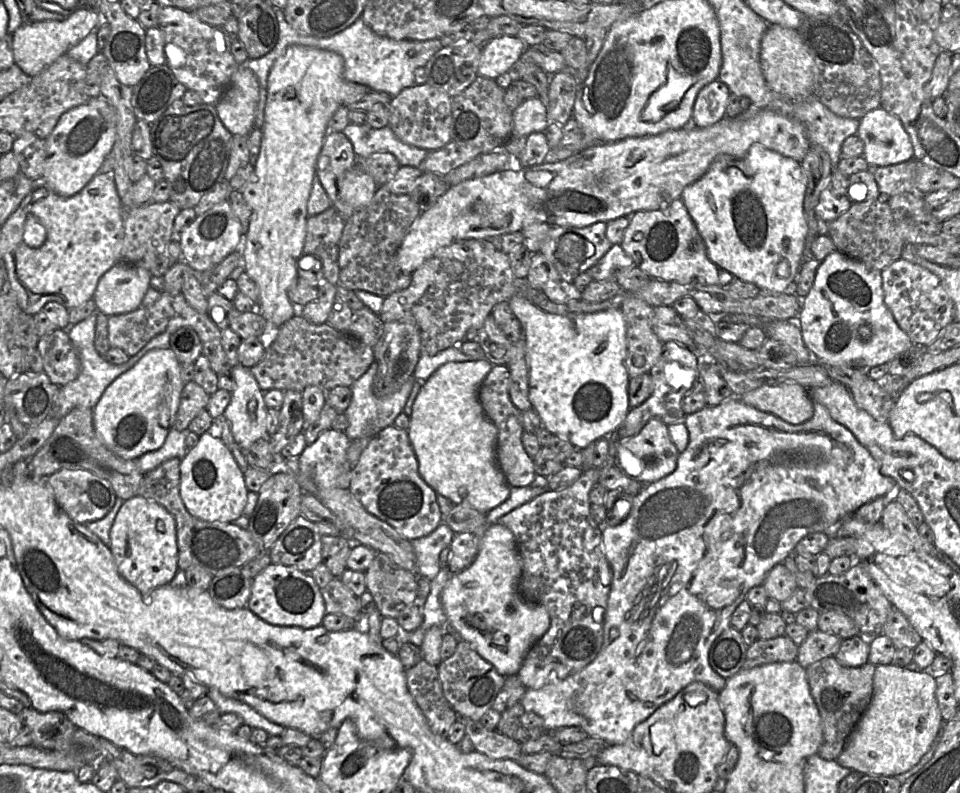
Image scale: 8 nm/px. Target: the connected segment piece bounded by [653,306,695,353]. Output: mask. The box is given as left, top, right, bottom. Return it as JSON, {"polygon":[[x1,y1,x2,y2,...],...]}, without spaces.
{"polygon":[[672,306,653,307,653,329,663,343,675,341,695,353,695,343,684,325,683,318]]}

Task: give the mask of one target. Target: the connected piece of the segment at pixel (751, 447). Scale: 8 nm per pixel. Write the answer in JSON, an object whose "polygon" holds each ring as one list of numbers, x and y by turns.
{"polygon":[[736,397,685,415,683,422,689,432,689,443,679,454,675,471,654,483,644,484,643,489,634,496,629,516,621,524,602,527,603,549,612,570,612,582,603,642,598,655,584,669,566,679,549,683,540,689,528,689,521,700,526,712,534,712,543,718,544,733,561,727,577,726,588,736,602,738,609,745,623,744,639,723,690,683,702,682,719,693,727,679,711,668,709,651,718,636,731,626,732,613,741,601,746,600,747,592,755,585,762,585,765,576,775,565,783,563,786,557,794,554,801,539,811,533,831,531,842,519,853,515,861,506,885,496,896,485,893,478,881,473,880,466,870,451,849,429,835,421,820,403,814,403,813,416,802,424,790,424,772,414,758,411]]}

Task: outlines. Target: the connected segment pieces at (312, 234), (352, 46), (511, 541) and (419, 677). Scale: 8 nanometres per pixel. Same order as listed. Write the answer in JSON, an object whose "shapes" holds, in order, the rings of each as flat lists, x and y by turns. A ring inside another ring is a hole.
{"shapes":[[[334,207,307,218,303,254,320,258,323,276,330,283,339,281,338,245,345,219]],[[273,5,275,14,279,25,279,38,275,47,264,56,257,59,248,59,245,63,239,64,241,66,247,66,255,74,261,89,266,89,267,79,269,72,275,62,275,60,284,54,286,48,290,45,297,44,328,51,333,51,340,54,344,59,344,77,356,84,367,86,371,90,384,91,393,97,399,94,405,88,415,85,414,74,415,70,419,67,425,67,428,60,439,51,443,45,441,39,431,39,426,41,417,40,395,40,389,37,376,34,365,22,359,18,353,24,339,33,330,37,315,37,299,33,295,30,285,19,283,9,277,5]],[[489,524,481,538,474,561,464,570,452,574,442,594,441,604,448,622,486,661,503,676,517,674,532,646,547,632,550,617,545,606,526,600,521,592,523,563,513,533,504,525]],[[420,660,405,670,405,676,408,691,432,732,446,737,458,715,444,697,438,666]]]}

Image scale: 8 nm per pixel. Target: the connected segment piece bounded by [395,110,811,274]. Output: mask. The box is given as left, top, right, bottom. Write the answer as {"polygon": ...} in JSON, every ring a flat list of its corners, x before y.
{"polygon":[[761,110,751,116,737,116,734,118,724,117,715,124,707,127,684,127,677,130,669,130,654,136,646,137,629,137,624,140,609,142,609,143,599,143,587,147,584,150,581,150,570,157,556,161,553,163,542,163,540,165,534,165,529,167,522,167,517,165,516,169,507,169,498,171,486,176,473,177,461,181,458,184,450,186,447,191,437,200,435,205,427,211,422,212,419,217,413,222,409,232,403,239,401,245,395,254,395,261,399,267,401,273,403,274,412,274,417,268,419,268,426,260,433,256,441,248,450,245,451,243,459,240,465,239,489,239,491,237,507,234,517,231,522,231,522,229,533,223,533,222,545,222,550,226,564,226,564,227,585,227,592,225,596,222,608,222,616,218,627,216,631,217,634,212,637,211,653,211,665,207,672,201,680,199,681,194,686,186,693,183,701,176,705,174,708,170,711,163,718,157,723,155,729,155,733,157,742,157,754,144,760,144,765,148,773,150,785,157,794,159,797,162,801,162,805,155,807,154,810,148,810,141,807,138,807,129,801,122,783,116,781,114,775,113,769,110]]}

